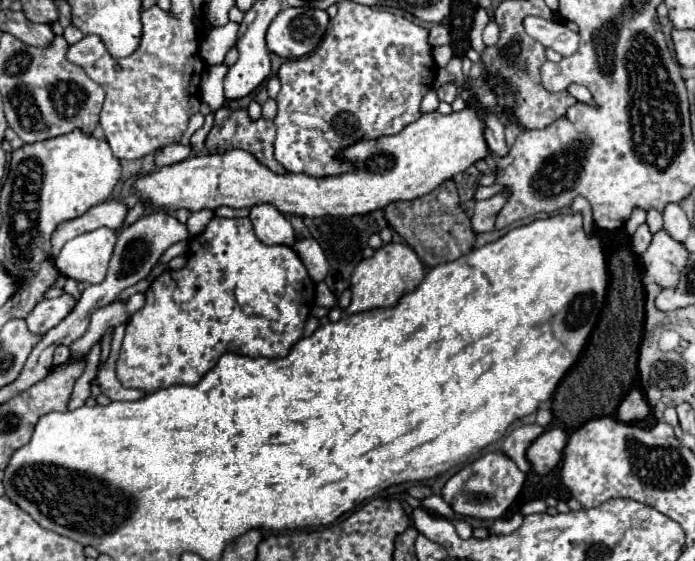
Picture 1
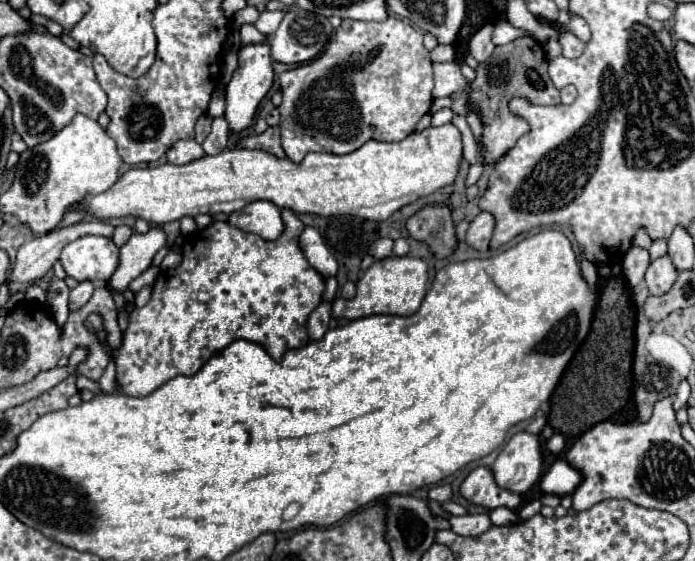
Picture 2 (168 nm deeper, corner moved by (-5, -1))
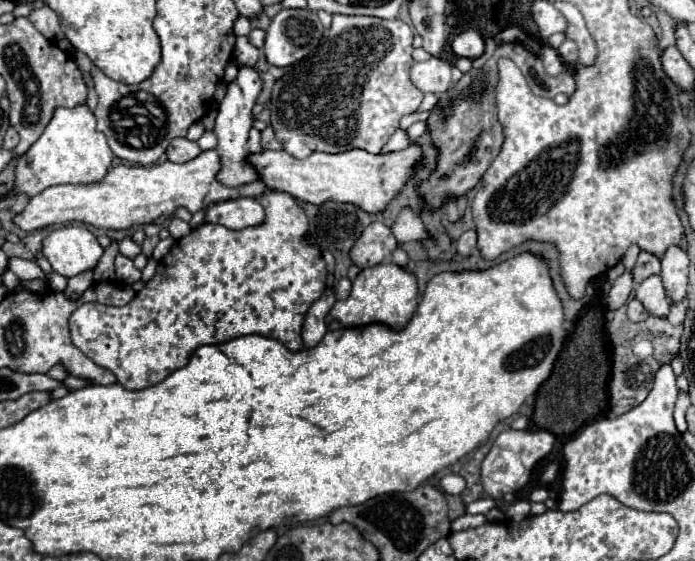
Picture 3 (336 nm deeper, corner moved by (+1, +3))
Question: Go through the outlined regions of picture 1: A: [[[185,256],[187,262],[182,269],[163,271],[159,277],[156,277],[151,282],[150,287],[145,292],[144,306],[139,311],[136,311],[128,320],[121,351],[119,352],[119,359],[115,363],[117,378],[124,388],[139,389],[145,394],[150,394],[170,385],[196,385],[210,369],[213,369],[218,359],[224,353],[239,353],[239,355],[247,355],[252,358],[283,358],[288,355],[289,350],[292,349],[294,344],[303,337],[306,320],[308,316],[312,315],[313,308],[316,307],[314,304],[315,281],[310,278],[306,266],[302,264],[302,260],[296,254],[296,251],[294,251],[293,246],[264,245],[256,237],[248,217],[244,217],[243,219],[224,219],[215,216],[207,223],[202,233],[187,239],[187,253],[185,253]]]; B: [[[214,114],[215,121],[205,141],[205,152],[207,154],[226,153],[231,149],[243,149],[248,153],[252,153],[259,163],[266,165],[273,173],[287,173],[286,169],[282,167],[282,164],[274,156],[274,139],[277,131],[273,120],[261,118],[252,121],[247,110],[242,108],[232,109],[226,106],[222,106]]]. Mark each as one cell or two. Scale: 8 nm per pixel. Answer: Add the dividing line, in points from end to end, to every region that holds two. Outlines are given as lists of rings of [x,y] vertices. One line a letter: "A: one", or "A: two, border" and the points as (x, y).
A: one
B: one

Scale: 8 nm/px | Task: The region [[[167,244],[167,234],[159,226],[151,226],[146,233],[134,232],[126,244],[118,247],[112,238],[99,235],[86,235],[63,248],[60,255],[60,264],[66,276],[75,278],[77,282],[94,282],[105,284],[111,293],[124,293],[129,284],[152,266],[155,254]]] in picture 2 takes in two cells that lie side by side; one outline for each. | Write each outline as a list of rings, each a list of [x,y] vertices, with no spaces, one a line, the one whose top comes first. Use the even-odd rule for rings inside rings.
[[[151,226],[146,233],[134,232],[120,247],[118,266],[105,283],[111,293],[124,293],[129,284],[152,266],[155,254],[167,244],[167,234],[159,226]]]
[[[86,235],[63,248],[60,264],[66,276],[77,282],[105,284],[118,266],[118,247],[112,238],[99,235]]]

